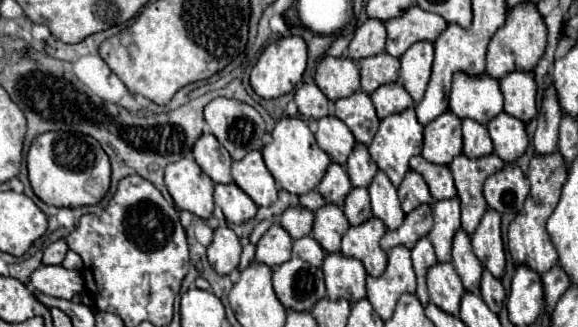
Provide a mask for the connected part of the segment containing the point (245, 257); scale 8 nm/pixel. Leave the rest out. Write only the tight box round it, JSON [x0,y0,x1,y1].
[239,244,255,272]

